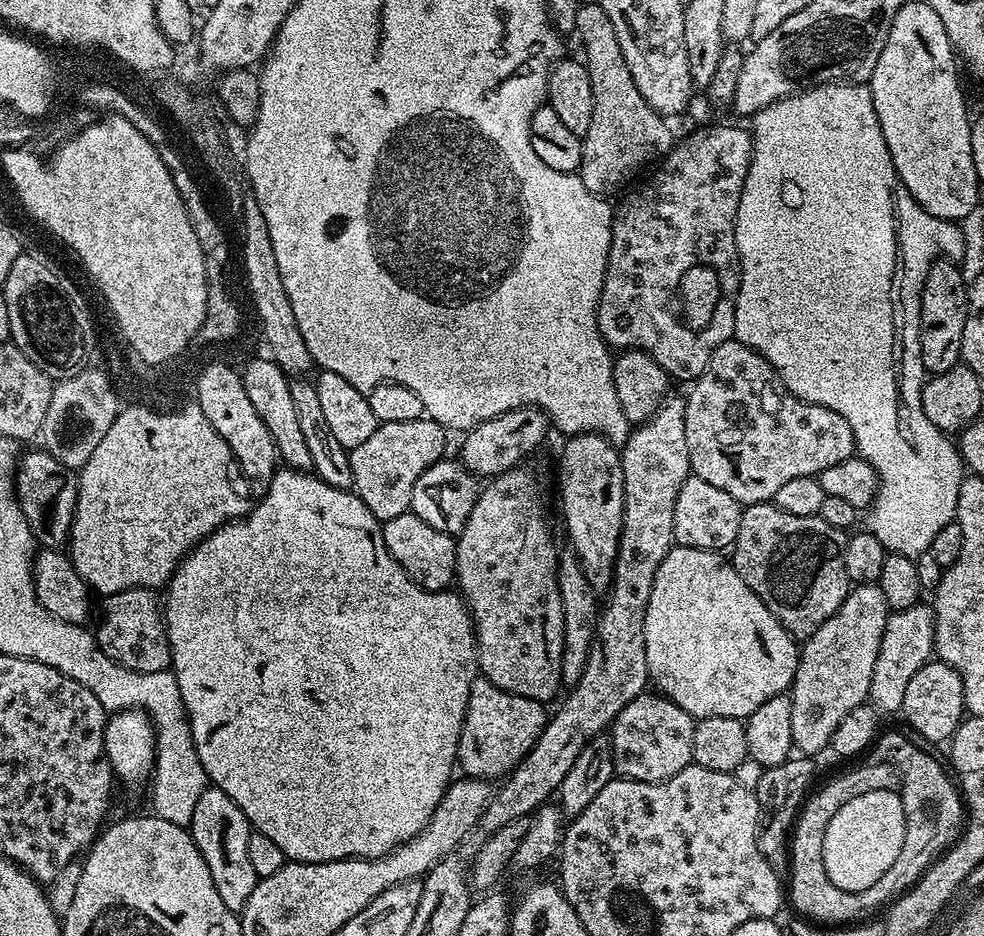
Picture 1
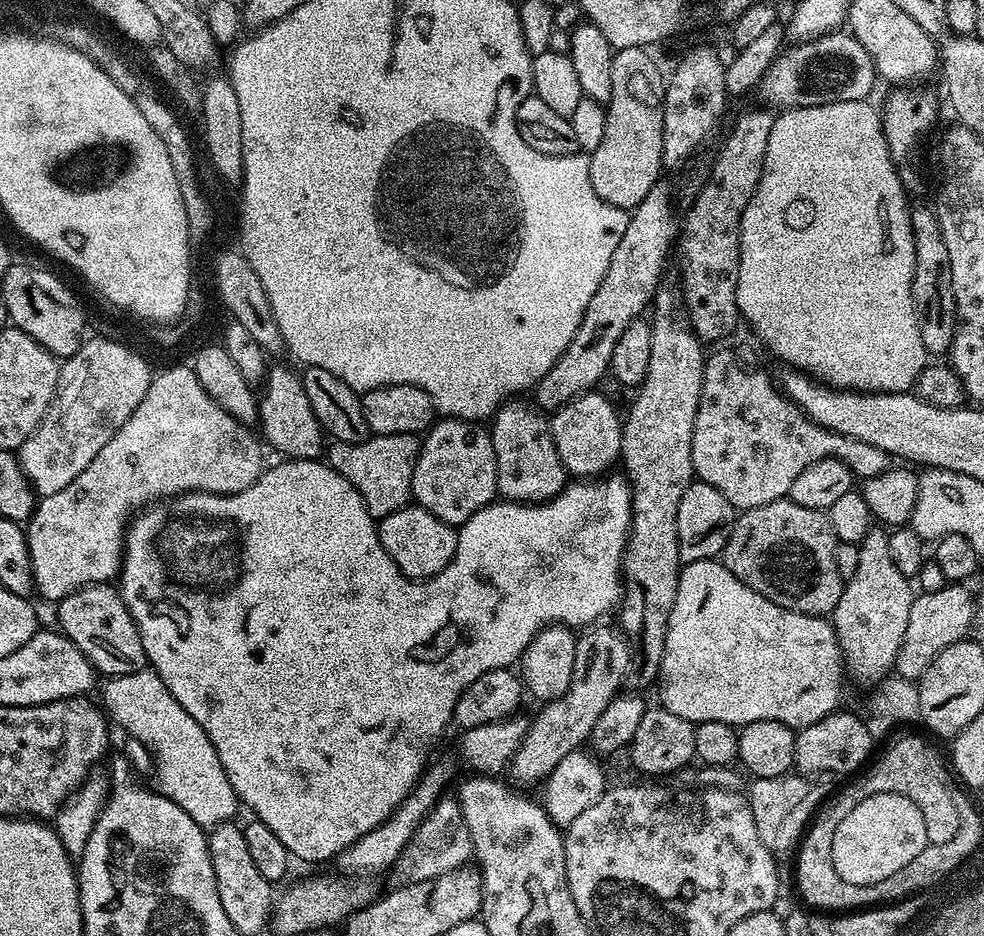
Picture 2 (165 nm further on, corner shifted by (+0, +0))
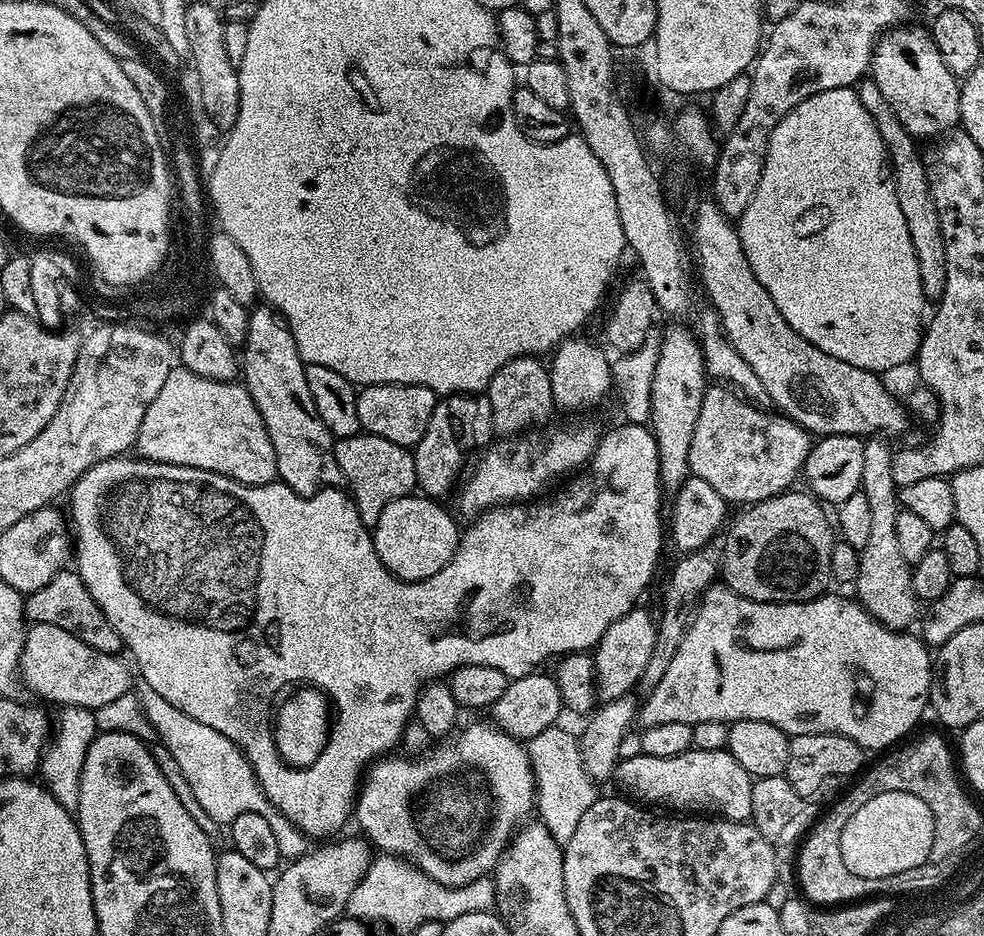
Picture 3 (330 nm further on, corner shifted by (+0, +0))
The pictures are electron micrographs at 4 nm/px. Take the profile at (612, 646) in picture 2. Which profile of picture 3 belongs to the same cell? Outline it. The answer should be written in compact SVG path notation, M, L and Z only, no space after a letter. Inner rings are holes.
M637 606L618 622L614 622L602 634L594 649L596 666L596 694L601 701L617 700L629 695L640 683L642 670L646 670L646 662L650 662L650 654L654 654L656 641L656 620L643 606Z

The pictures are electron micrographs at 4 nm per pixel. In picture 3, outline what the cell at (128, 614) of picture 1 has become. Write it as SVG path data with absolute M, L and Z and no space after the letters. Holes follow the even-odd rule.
M65 570L60 572L42 590L34 590L24 596L24 615L32 624L49 624L59 626L60 629L74 634L86 646L94 650L102 650L102 654L117 655L124 648L124 639L110 626L110 618L94 602L86 582L82 582L80 573L75 570Z

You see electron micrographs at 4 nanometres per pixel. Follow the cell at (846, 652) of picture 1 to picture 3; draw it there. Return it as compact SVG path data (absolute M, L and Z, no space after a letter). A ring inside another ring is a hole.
M872 438L864 445L860 491L866 494L866 503L870 505L871 525L866 547L859 549L860 565L854 585L854 596L885 628L908 630L916 620L918 599L912 581L913 569L906 562L906 558L902 558L902 550L898 550L896 519L902 505L894 482L893 449L888 448L888 444L887 439Z

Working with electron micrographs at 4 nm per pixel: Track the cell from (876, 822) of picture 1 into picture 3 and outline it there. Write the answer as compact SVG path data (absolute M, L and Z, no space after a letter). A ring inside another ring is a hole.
M888 792L871 798L866 806L857 810L854 818L842 830L842 860L851 874L864 879L882 879L892 874L922 866L930 860L934 846L934 818L930 814L930 806L922 802L922 798L914 798L914 794L905 792Z

